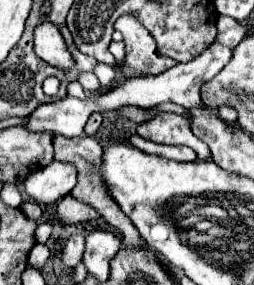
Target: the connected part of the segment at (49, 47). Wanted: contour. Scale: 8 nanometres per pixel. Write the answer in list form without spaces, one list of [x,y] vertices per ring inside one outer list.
[[[51,22],[39,24],[39,28],[35,28],[33,32],[33,38],[35,38],[35,54],[41,60],[63,70],[71,70],[75,66],[75,60],[55,24]]]

